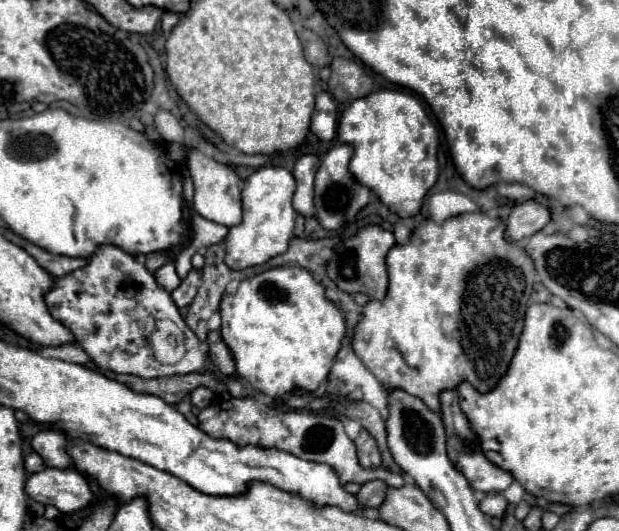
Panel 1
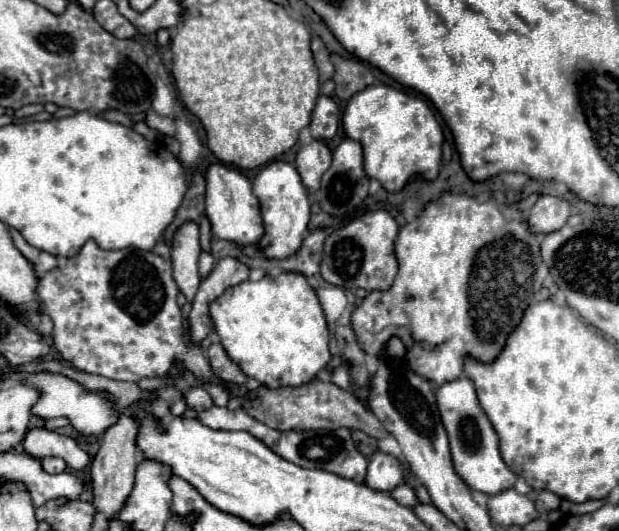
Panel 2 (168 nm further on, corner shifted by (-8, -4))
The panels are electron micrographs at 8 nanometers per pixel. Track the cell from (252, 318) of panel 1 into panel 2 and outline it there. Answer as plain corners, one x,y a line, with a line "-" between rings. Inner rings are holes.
279,273
275,277
265,275
259,281
243,281
235,287
229,287
217,301
209,307
213,325
221,337
221,345
227,355
241,367
247,377
253,377
265,387
299,387
317,377
331,361
329,341
331,331
327,327
327,319
319,305
315,289
309,285
305,275
299,273

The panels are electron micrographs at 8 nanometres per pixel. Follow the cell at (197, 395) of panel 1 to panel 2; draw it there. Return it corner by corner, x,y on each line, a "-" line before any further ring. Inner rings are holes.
193,387
189,393
185,393
185,401
187,401
189,409
195,409
199,413
205,411
205,409
209,409
209,407
213,407
213,399
201,387

